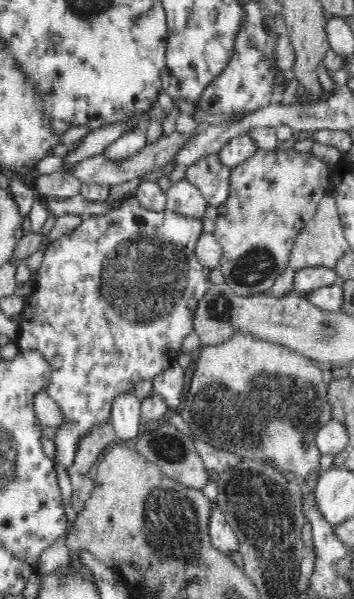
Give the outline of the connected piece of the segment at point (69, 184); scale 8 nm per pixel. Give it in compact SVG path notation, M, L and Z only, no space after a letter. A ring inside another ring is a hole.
M52 173L52 175L39 175L33 183L37 196L63 200L72 197L81 190L81 181L65 173Z

